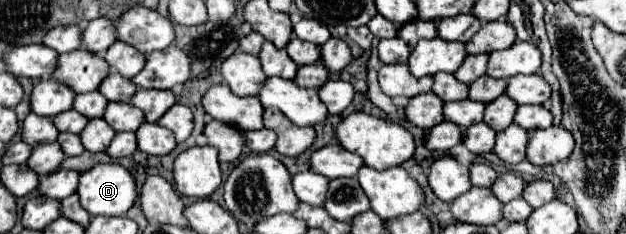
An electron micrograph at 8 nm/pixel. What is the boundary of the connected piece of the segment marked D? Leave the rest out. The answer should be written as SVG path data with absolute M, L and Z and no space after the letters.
M118 163L94 165L90 171L82 173L76 193L80 195L82 207L94 217L122 217L138 199L132 173Z

